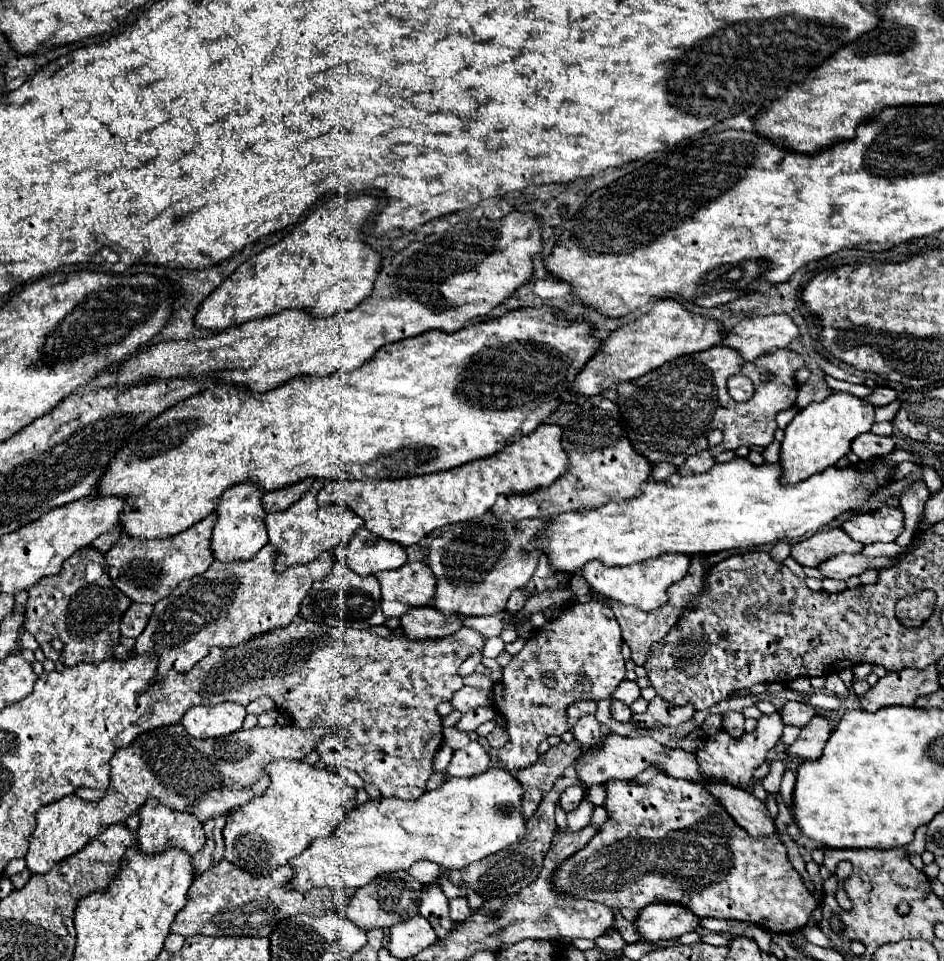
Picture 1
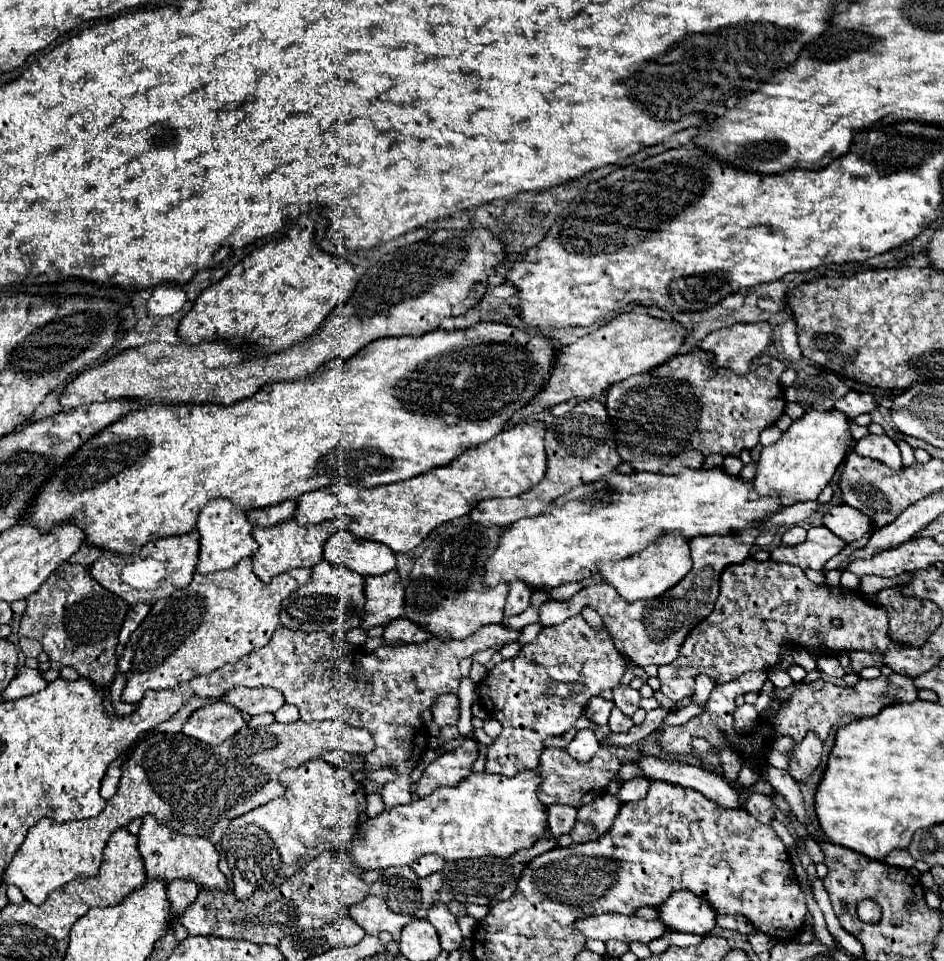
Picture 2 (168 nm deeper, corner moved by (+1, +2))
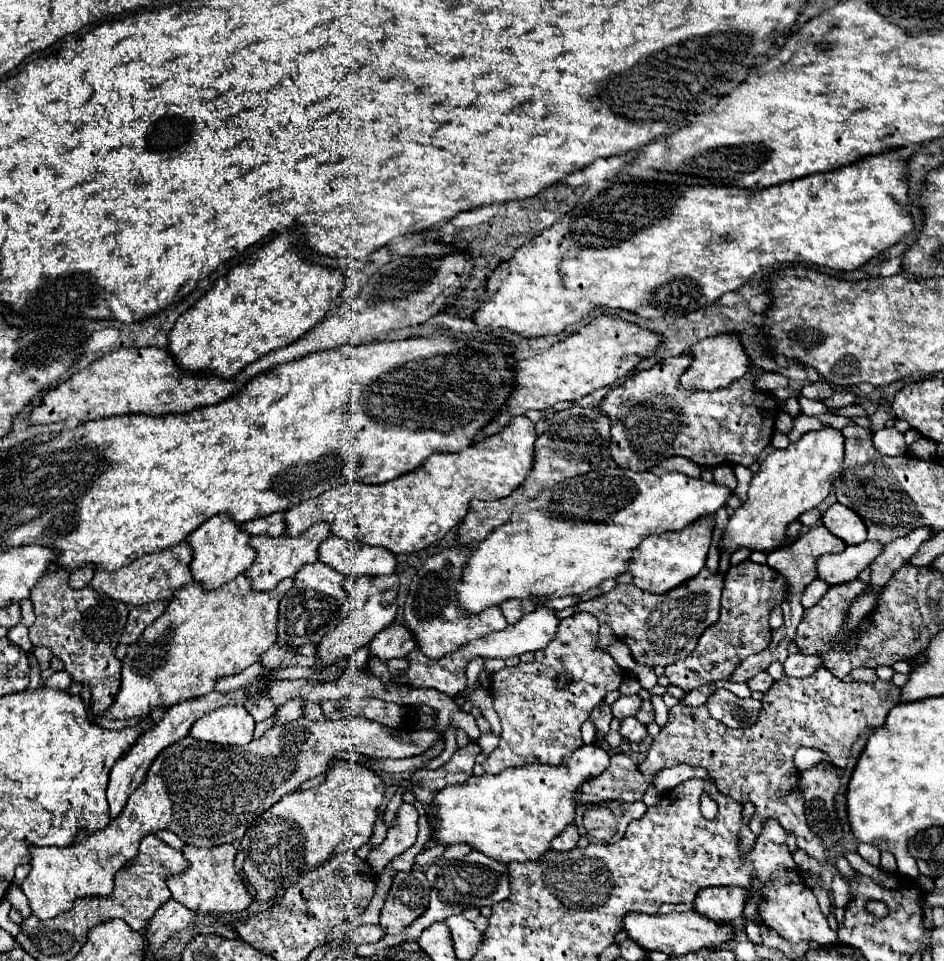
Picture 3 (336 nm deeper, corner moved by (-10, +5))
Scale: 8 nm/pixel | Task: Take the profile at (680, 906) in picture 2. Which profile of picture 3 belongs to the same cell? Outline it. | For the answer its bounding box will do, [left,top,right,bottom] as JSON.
[693,887,747,925]

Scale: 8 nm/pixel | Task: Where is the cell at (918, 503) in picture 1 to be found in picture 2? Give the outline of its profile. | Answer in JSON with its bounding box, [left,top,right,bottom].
[854,434,902,470]

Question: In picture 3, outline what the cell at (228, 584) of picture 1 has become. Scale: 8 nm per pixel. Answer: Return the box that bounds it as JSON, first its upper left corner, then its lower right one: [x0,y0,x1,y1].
[107,573,293,719]

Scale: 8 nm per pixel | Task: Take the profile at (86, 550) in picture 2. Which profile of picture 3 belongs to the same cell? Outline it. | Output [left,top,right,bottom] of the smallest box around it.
[69,565,95,589]

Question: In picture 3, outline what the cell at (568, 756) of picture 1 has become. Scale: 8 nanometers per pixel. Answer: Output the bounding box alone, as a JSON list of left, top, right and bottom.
[575,753,649,807]

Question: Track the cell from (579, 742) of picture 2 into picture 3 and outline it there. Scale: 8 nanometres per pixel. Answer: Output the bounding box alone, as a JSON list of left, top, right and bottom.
[431,743,609,863]

